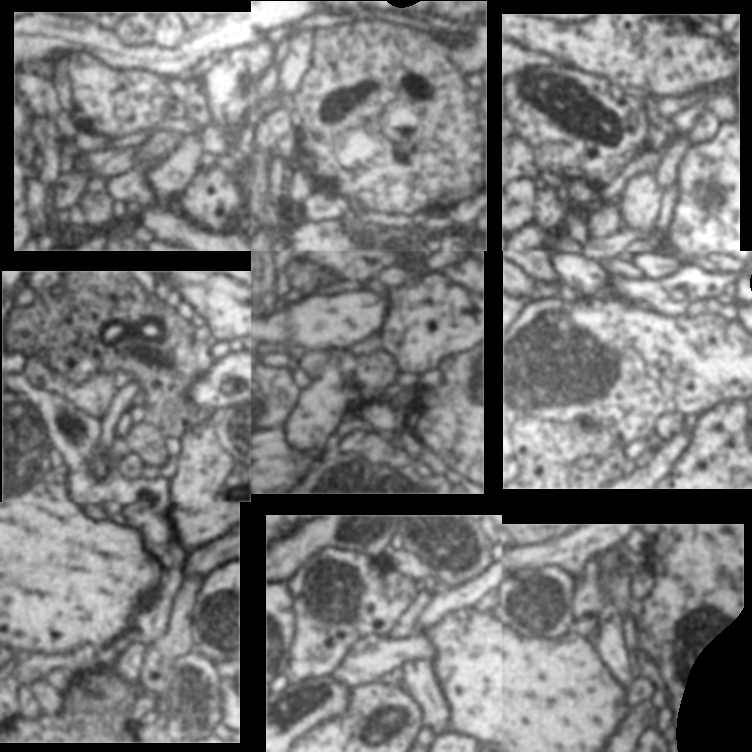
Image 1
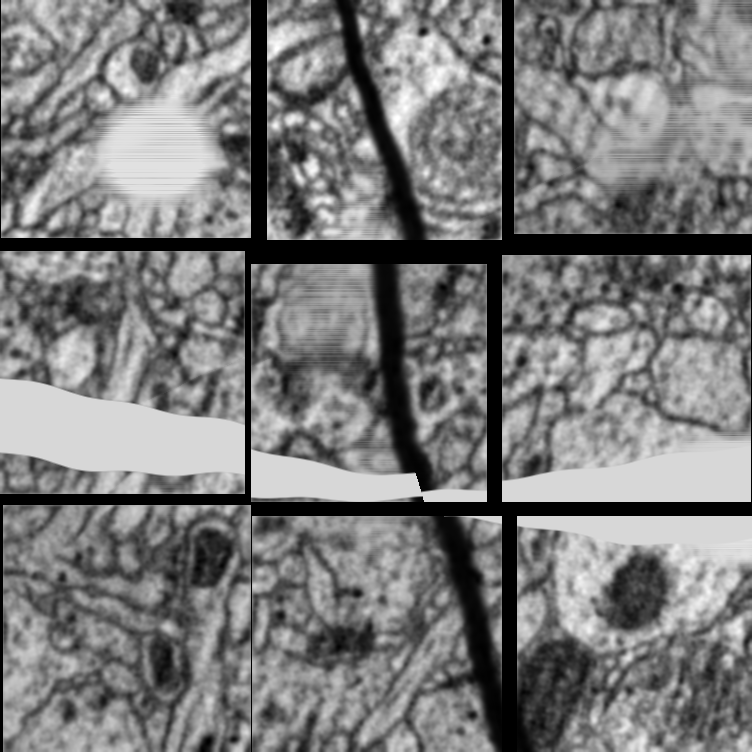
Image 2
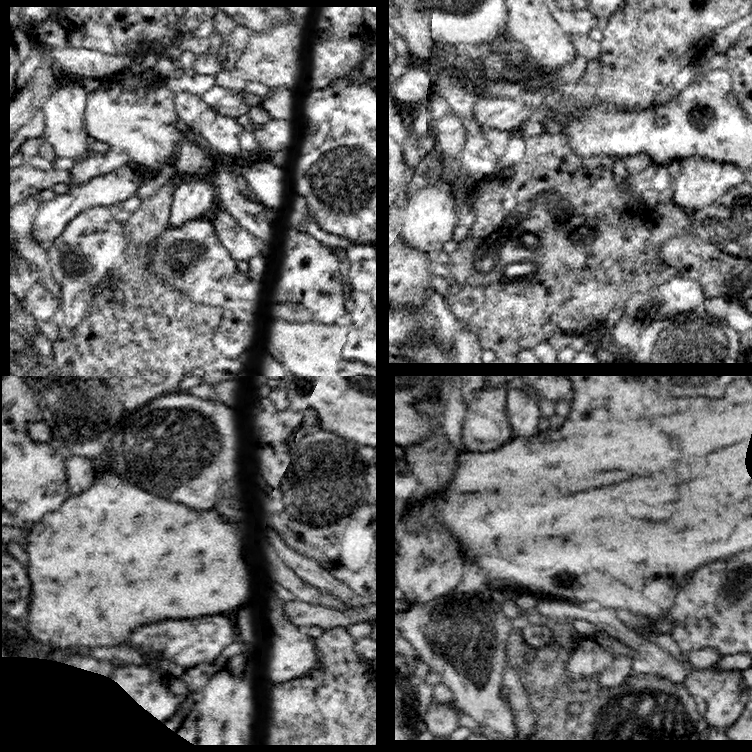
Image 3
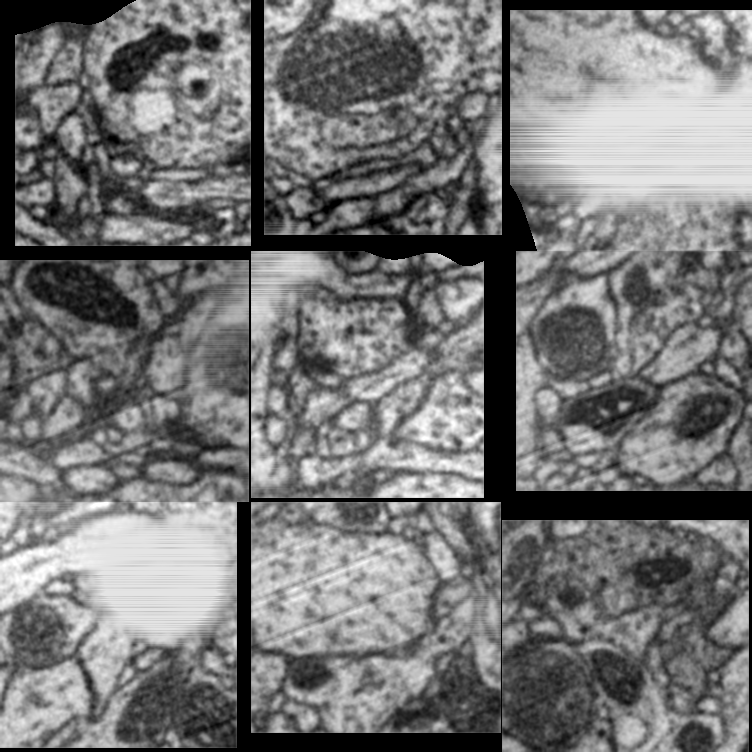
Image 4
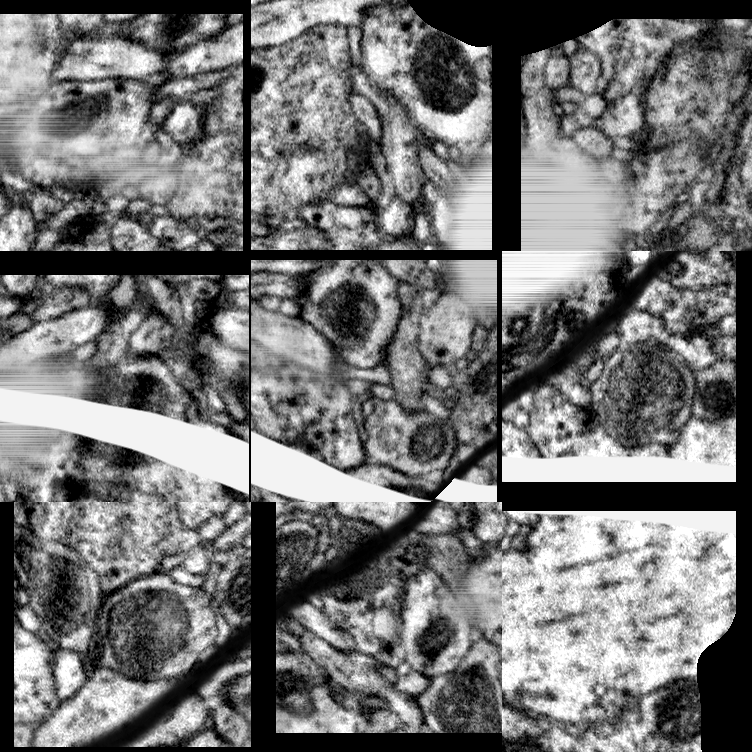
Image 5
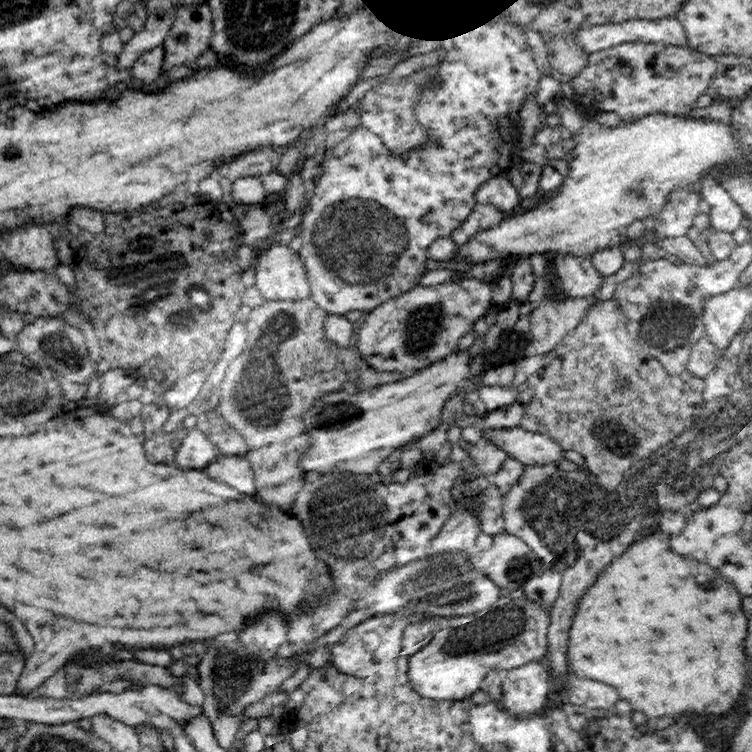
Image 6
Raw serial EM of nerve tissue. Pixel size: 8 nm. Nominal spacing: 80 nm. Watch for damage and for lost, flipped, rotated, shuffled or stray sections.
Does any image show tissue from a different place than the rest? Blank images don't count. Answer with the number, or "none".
2

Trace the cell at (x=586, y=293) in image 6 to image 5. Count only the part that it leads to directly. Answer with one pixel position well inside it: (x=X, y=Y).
(x=155, y=334)

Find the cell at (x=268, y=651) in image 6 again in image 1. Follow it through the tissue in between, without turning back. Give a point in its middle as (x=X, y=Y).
(x=229, y=617)

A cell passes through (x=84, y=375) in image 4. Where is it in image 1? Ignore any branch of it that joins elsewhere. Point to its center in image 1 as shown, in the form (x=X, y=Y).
(x=550, y=211)

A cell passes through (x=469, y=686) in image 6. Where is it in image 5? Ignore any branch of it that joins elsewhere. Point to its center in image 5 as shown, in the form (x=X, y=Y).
(x=295, y=702)

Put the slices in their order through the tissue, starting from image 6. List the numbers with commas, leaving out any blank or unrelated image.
6, 3, 5, 1, 4

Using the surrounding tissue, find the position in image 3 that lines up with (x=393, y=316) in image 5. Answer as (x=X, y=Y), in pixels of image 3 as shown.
(x=395, y=162)

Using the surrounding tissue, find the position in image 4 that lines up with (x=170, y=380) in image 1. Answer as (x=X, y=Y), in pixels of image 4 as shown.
(x=710, y=616)

